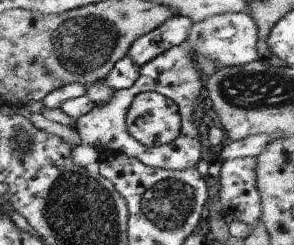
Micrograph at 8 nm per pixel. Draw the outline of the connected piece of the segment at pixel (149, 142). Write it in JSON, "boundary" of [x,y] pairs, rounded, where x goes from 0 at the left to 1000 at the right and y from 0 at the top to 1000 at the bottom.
{"boundary":[[[534,376],[463,384],[422,478],[432,547],[486,596],[554,596],[609,555],[602,429]]]}

